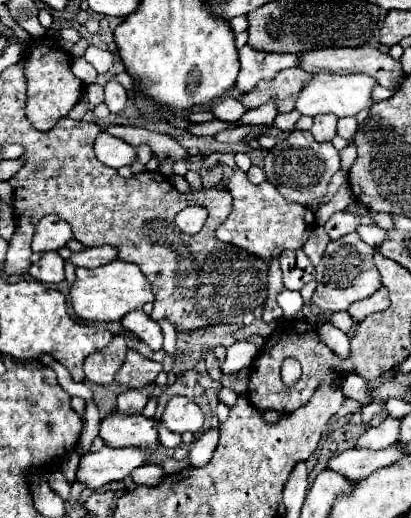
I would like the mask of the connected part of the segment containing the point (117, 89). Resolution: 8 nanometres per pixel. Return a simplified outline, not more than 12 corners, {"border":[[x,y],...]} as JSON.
{"border":[[122,84],[104,86],[104,104],[112,114],[124,108],[128,96]]}

